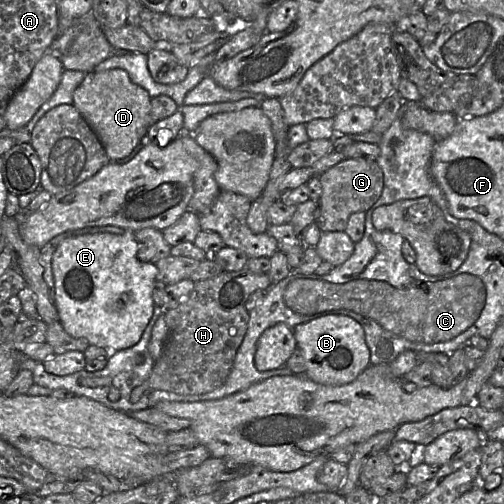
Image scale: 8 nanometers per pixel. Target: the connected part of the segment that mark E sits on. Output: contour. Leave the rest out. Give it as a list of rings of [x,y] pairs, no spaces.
[[[132,232],[124,235],[84,234],[64,239],[53,254],[52,269],[59,320],[72,337],[86,339],[90,345],[112,348],[106,358],[136,345],[153,316],[155,303],[152,293],[158,270],[155,263],[138,259],[140,244]]]

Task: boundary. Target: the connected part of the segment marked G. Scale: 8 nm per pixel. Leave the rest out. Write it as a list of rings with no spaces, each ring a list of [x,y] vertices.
[[[344,159],[319,176],[322,193],[318,200],[316,224],[322,232],[345,231],[353,213],[368,211],[380,198],[384,186],[383,172],[376,160]]]

